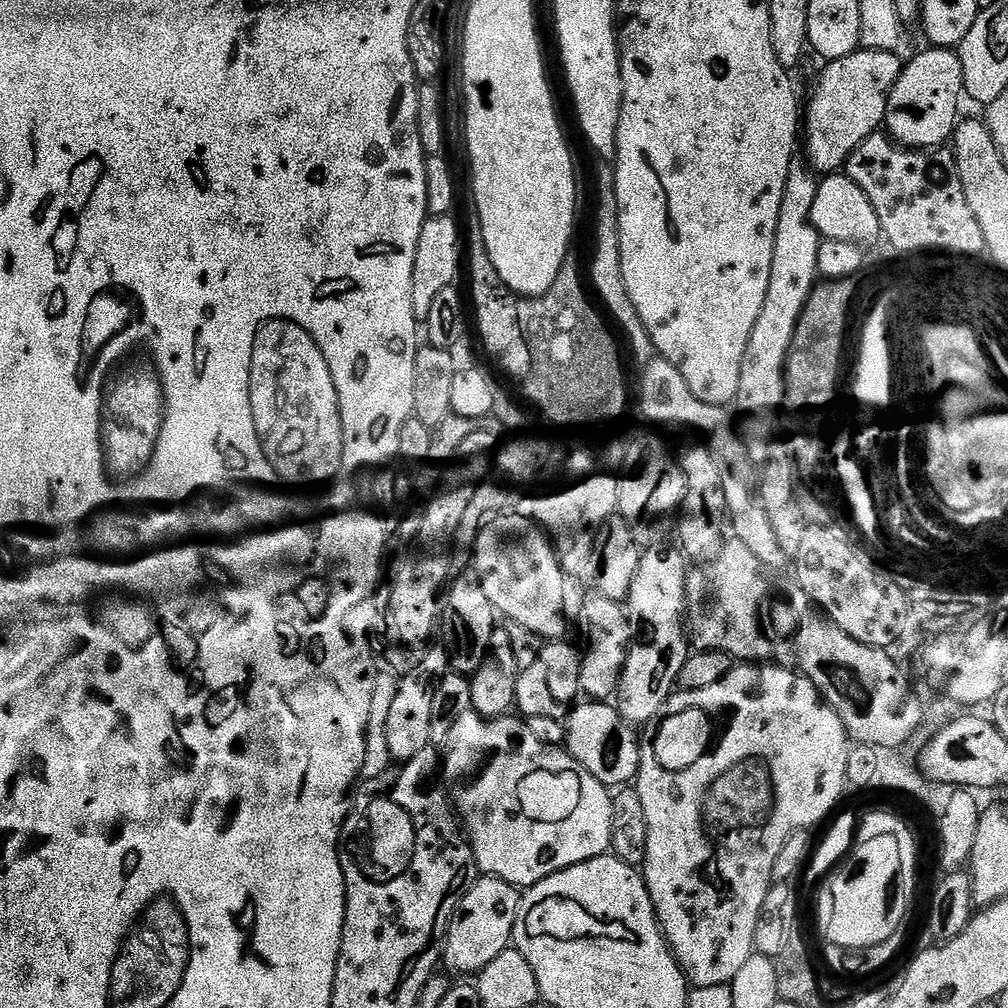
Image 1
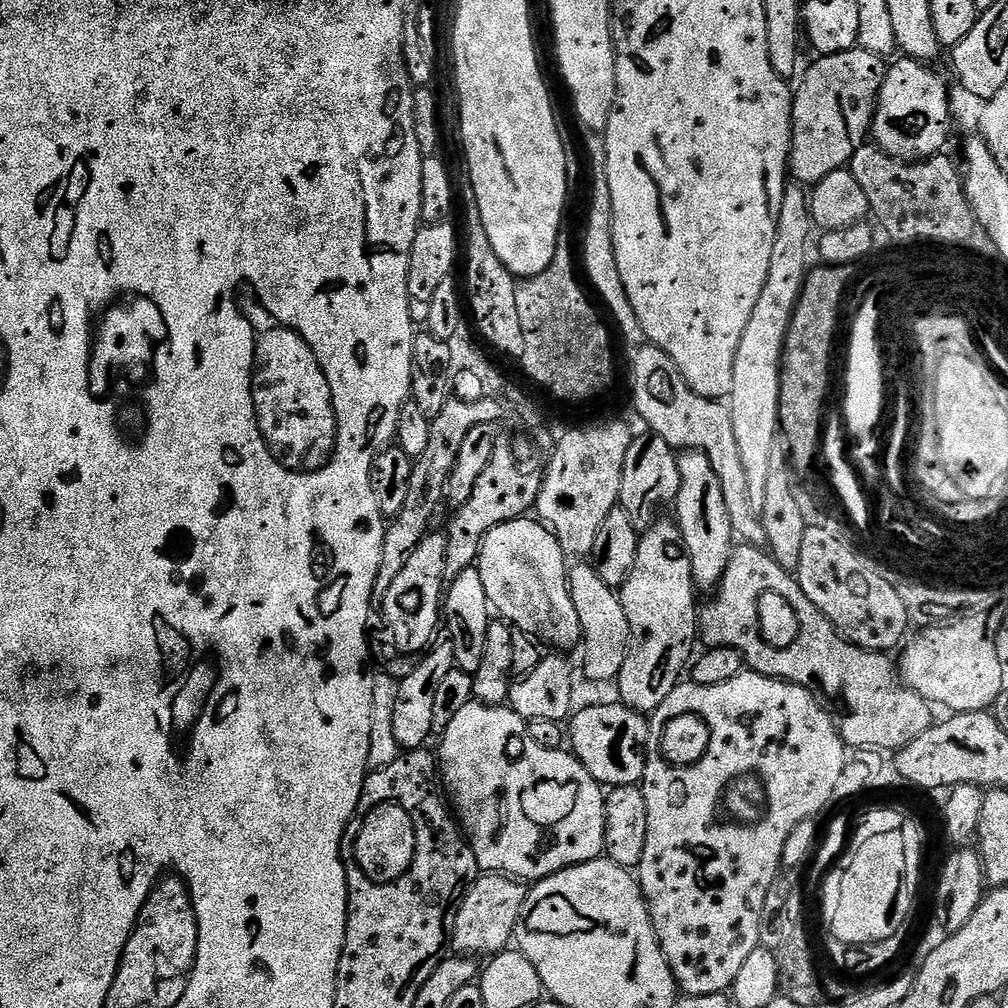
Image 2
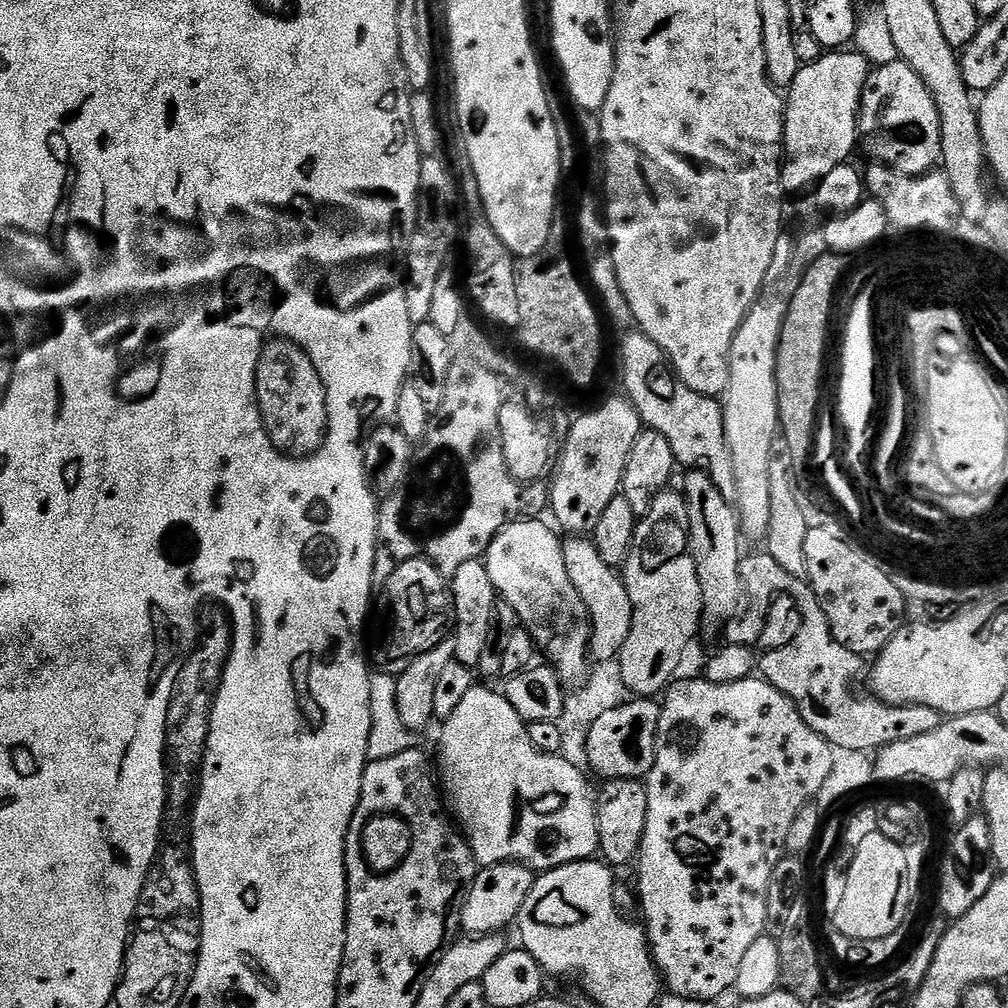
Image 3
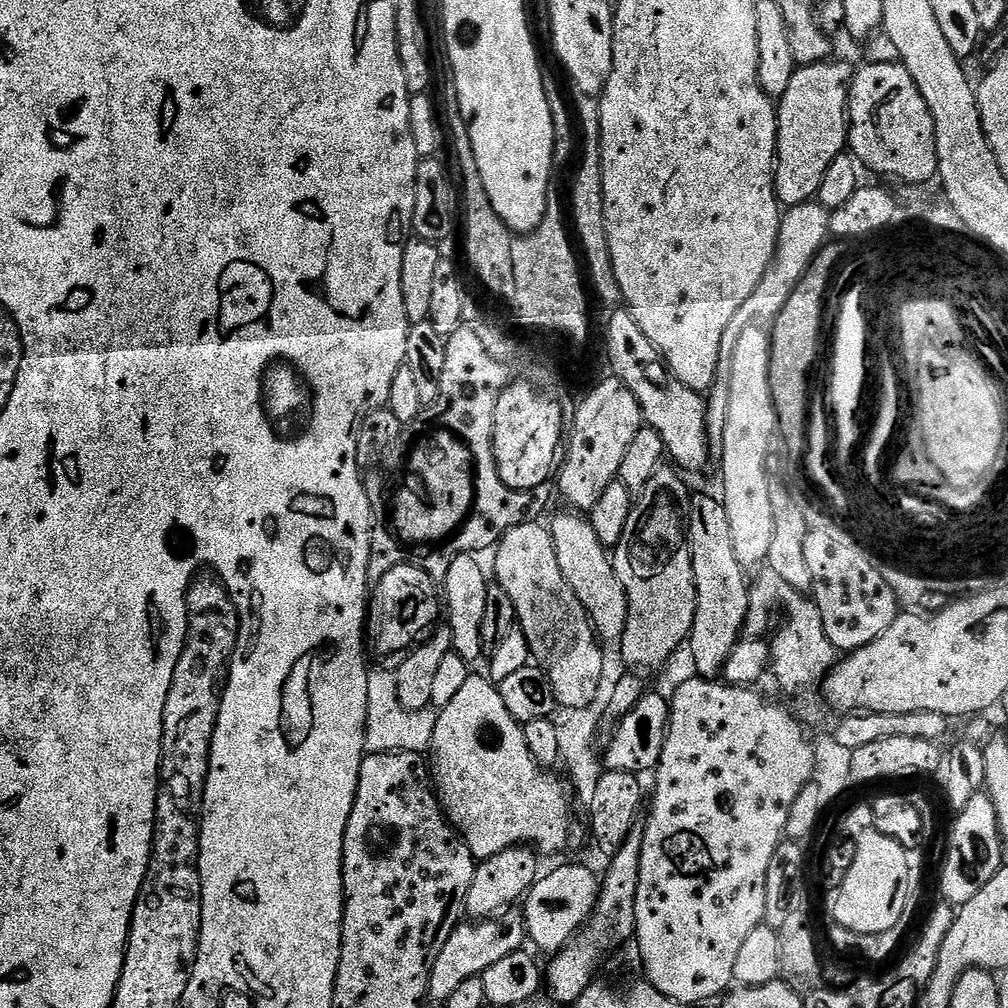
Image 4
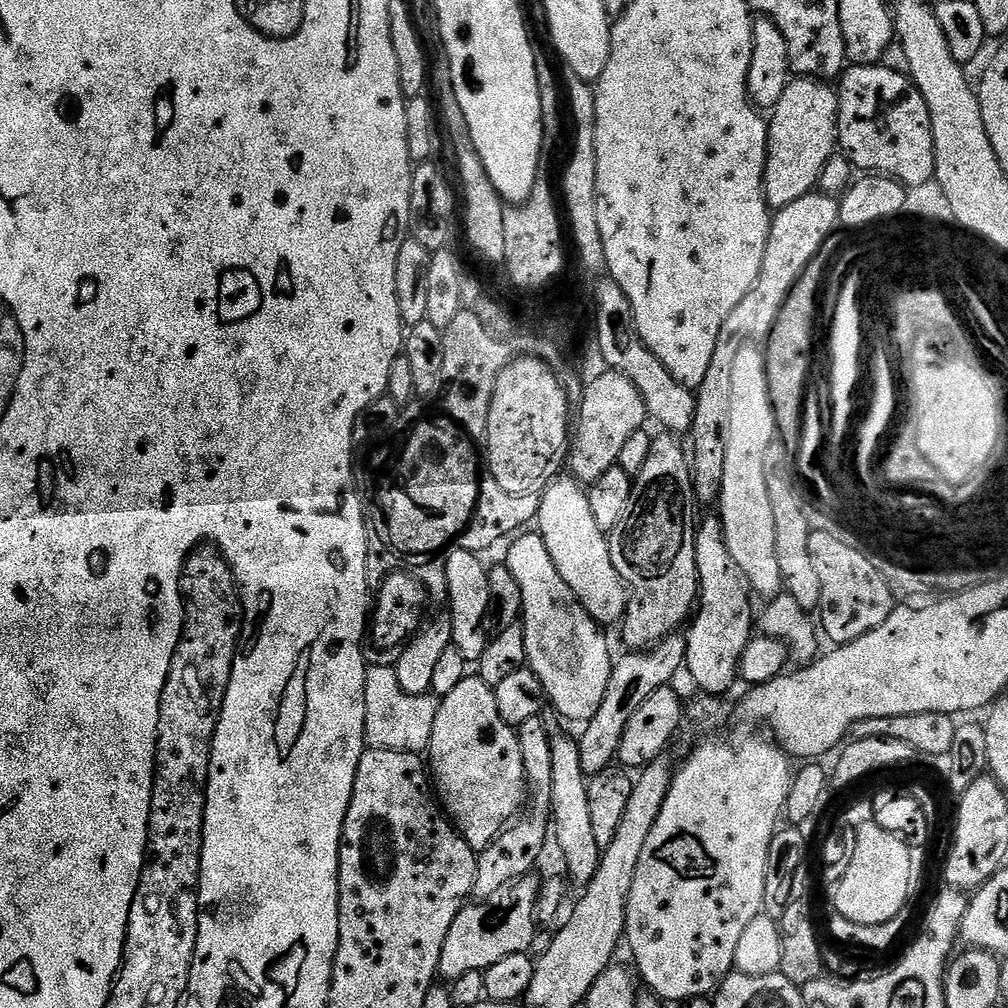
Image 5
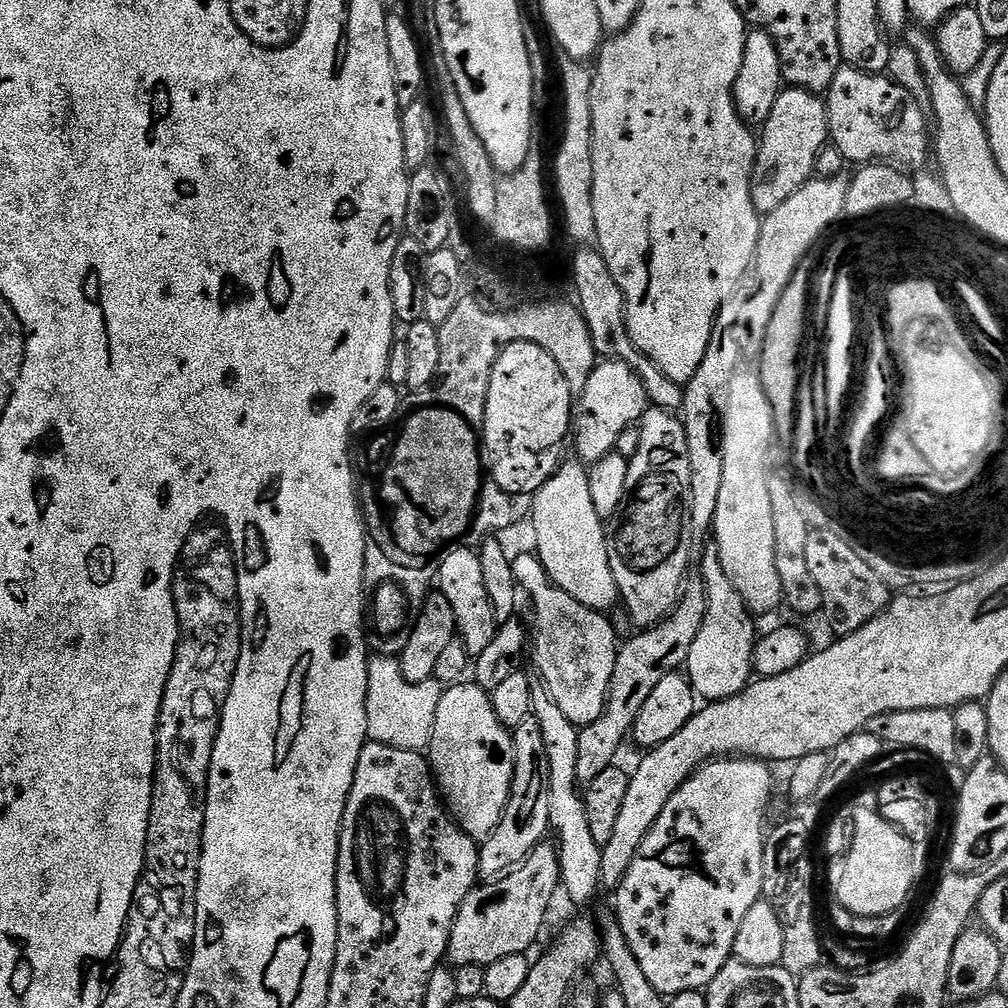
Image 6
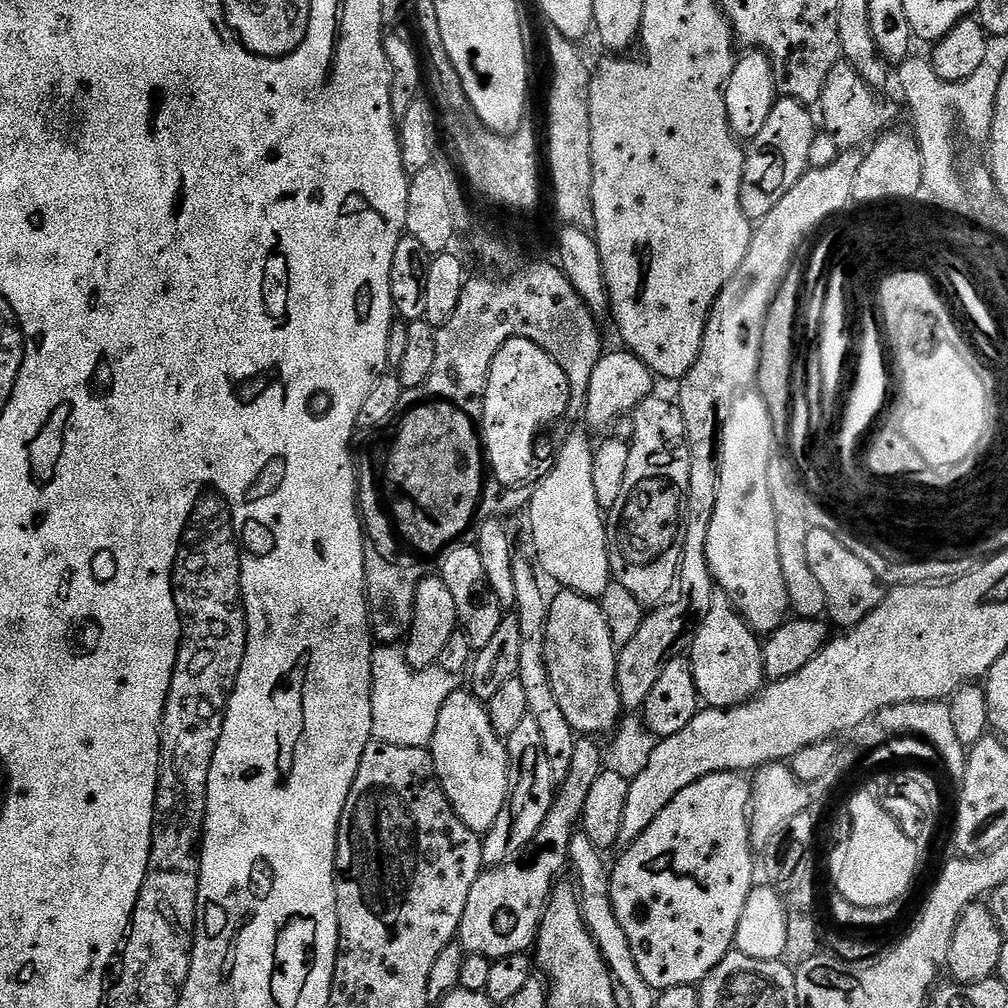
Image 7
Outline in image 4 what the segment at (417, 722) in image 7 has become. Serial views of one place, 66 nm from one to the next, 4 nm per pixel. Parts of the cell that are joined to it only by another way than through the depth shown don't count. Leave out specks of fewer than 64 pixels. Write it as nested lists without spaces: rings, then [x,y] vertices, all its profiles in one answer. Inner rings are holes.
[[[369,671],[366,698],[368,699],[368,717],[366,718],[364,746],[369,753],[418,752],[424,754],[431,749],[437,713],[428,708],[417,712],[406,710],[406,706],[402,706],[402,702],[398,702],[395,671]]]

